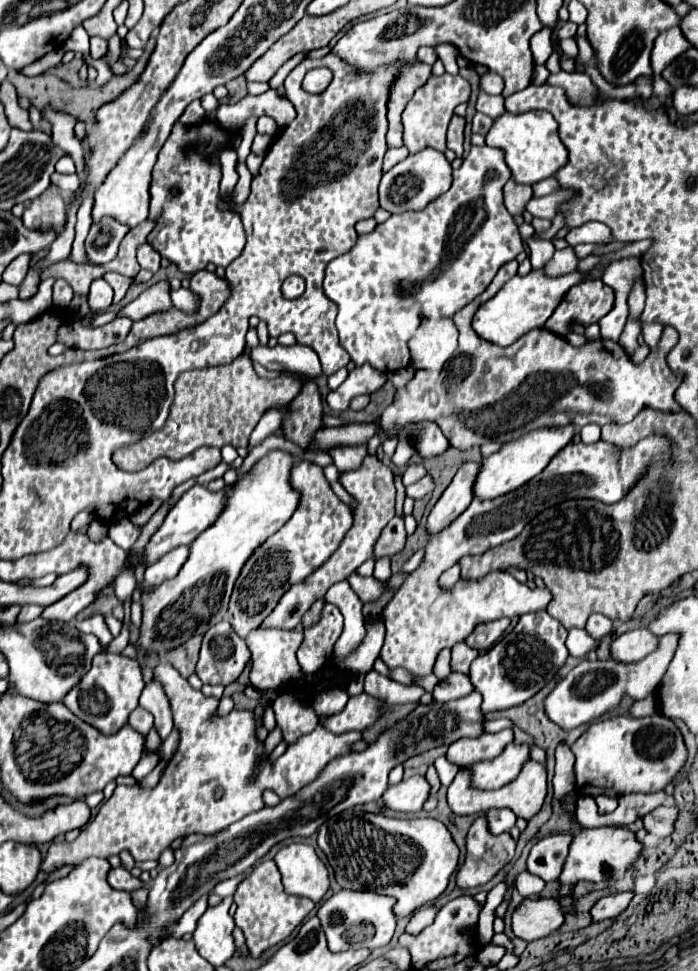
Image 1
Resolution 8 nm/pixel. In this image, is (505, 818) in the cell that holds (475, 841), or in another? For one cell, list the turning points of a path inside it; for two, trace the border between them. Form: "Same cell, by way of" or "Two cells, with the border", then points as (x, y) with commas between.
Two cells, with the border (483, 815), (483, 817), (486, 817), (488, 830), (494, 836), (499, 836), (504, 832), (509, 832)

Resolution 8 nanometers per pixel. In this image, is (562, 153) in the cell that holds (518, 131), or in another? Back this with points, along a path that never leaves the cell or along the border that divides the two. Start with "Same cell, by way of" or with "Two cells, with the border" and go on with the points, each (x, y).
Same cell, by way of (540, 138)

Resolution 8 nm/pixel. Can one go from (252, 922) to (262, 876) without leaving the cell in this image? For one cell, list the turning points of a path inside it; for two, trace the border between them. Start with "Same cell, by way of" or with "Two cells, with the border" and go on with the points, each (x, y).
Same cell, by way of (248, 913)

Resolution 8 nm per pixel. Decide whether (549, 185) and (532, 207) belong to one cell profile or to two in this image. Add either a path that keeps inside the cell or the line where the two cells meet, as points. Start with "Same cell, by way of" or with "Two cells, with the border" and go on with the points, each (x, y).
Two cells, with the border (533, 197), (541, 198), (542, 196), (549, 196), (550, 194), (557, 192), (558, 190)

